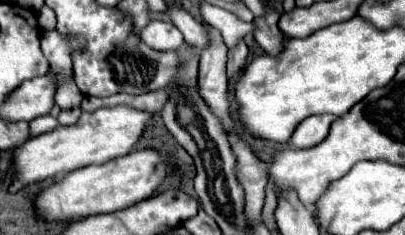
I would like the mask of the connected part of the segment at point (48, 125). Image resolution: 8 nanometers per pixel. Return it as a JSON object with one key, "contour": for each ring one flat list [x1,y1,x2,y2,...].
{"contour":[[45,115,45,117,37,117,29,123,29,137,37,137,37,135,43,135,43,133,49,133,57,127,57,119,53,119,51,115]]}

